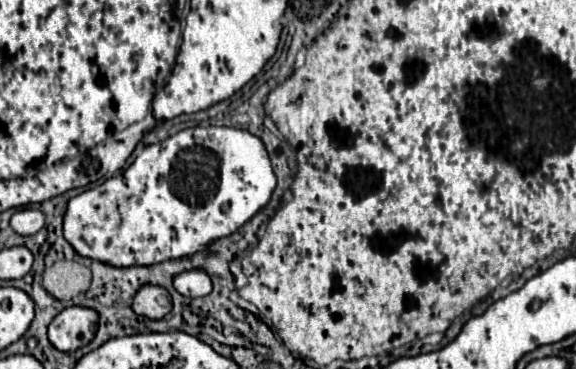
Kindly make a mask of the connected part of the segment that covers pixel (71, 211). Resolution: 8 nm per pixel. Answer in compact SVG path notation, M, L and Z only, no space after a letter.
M192 127L192 129L184 129L184 131L168 137L162 143L148 145L122 175L108 179L104 185L100 185L96 189L88 189L88 191L72 197L68 201L68 209L64 215L64 237L80 257L88 257L92 261L100 261L100 263L106 263L112 267L134 267L134 265L146 265L148 267L148 265L162 263L168 259L192 257L196 251L204 251L216 239L232 235L246 221L250 221L260 209L264 209L268 205L274 189L276 189L276 175L272 171L270 157L266 153L266 147L264 147L260 137L256 137L244 129L234 129L234 127Z

